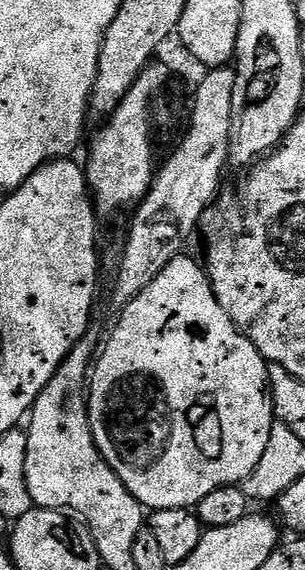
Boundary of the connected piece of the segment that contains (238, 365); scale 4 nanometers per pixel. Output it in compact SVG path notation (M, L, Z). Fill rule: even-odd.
M188 254L177 256L161 271L159 278L155 278L155 282L147 286L147 290L140 292L126 308L120 309L118 316L121 317L118 318L105 349L104 344L100 349L87 384L89 425L97 449L101 451L111 470L115 470L123 486L127 486L129 493L149 510L192 509L203 498L207 498L211 490L228 484L240 485L251 474L251 470L259 466L259 458L263 458L267 438L271 438L271 426L275 423L273 397L269 394L269 364L259 354L257 347L233 325L227 310L219 306L204 267L198 261L196 264Z

